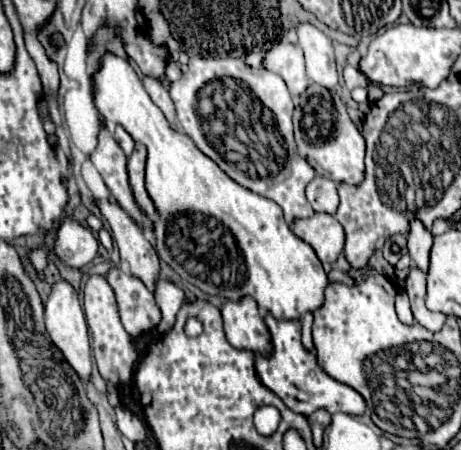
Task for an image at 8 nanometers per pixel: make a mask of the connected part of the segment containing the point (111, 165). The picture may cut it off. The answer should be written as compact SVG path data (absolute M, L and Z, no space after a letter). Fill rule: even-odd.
M106 123L100 125L98 131L98 145L94 149L94 153L90 155L94 167L98 169L98 173L102 175L104 183L108 185L112 197L116 201L120 201L120 205L124 209L128 209L128 213L132 213L132 217L136 217L136 221L140 221L142 225L152 229L152 221L148 221L140 209L136 209L136 201L132 201L132 191L128 189L128 173L126 173L126 155L120 149L120 145L114 141L112 131L108 129Z

